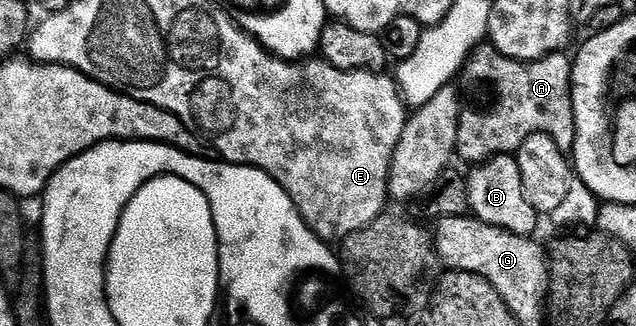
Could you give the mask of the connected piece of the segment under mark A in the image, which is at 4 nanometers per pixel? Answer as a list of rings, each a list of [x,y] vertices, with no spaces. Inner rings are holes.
[[[485,42],[473,49],[477,54],[477,64],[473,68],[481,68],[481,72],[513,72],[513,80],[505,84],[505,92],[501,92],[501,104],[497,104],[497,116],[489,120],[493,124],[493,132],[485,128],[481,136],[477,136],[477,148],[474,147],[474,135],[466,131],[460,141],[459,148],[469,160],[484,162],[494,156],[516,153],[517,147],[527,138],[542,134],[551,137],[562,150],[572,149],[575,138],[575,114],[571,102],[571,74],[573,62],[568,55],[545,56],[542,60],[512,60]],[[505,124],[505,132],[497,132]]]

